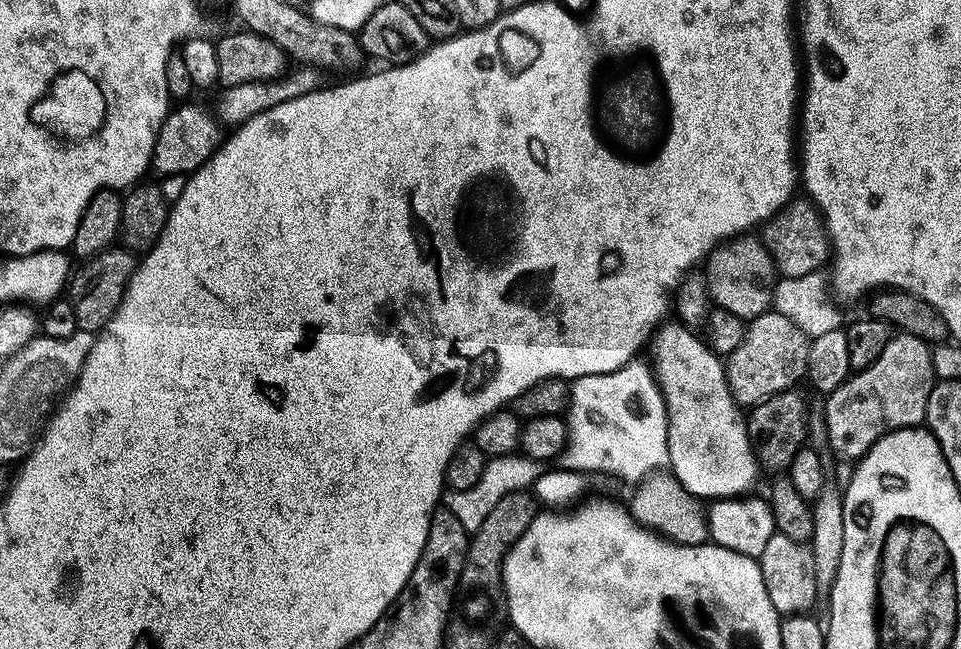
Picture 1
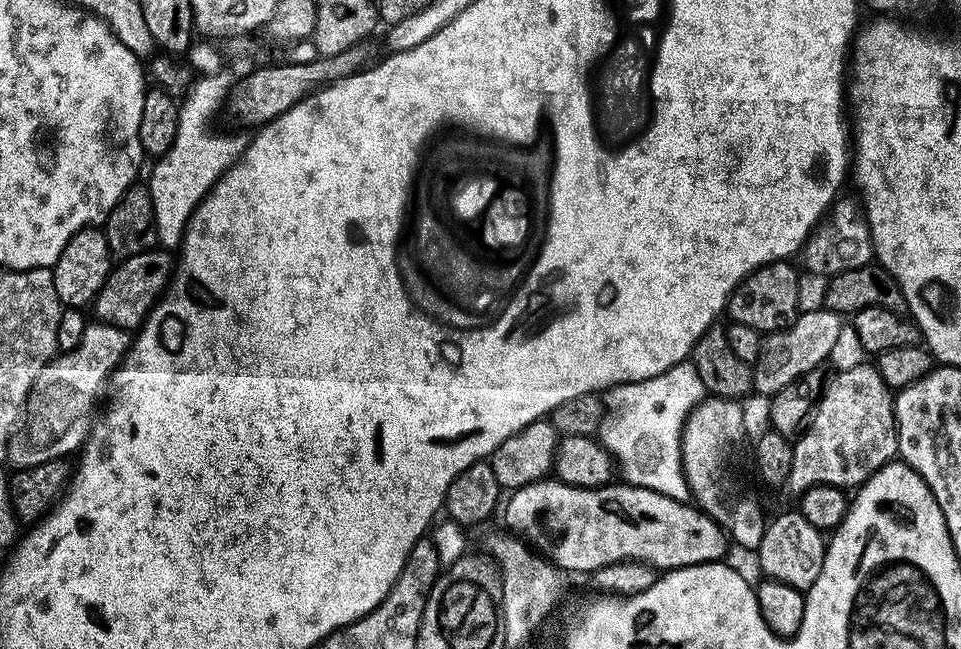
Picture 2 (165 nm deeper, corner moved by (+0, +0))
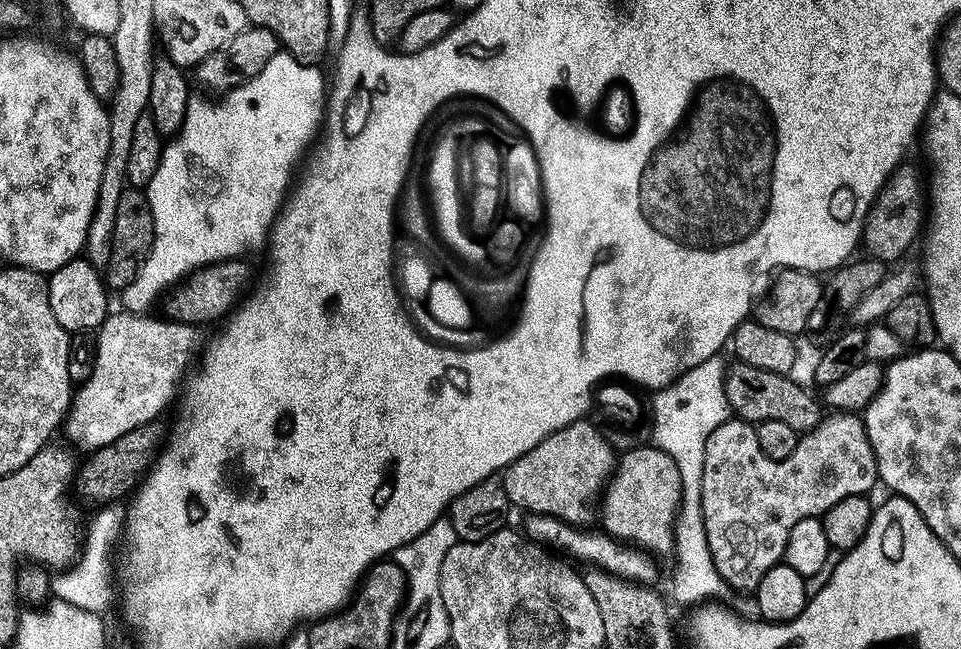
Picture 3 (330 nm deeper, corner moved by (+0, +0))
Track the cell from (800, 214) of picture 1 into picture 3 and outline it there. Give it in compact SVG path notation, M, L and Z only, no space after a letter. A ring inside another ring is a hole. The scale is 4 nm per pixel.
M909 162L901 163L888 178L888 183L881 188L876 196L876 201L868 209L868 216L864 219L864 231L862 233L862 248L865 248L867 255L873 260L882 260L885 262L896 262L905 254L904 251L911 246L912 243L917 243L918 237L921 235L922 229L926 224L926 184L920 180L920 172L914 165Z

